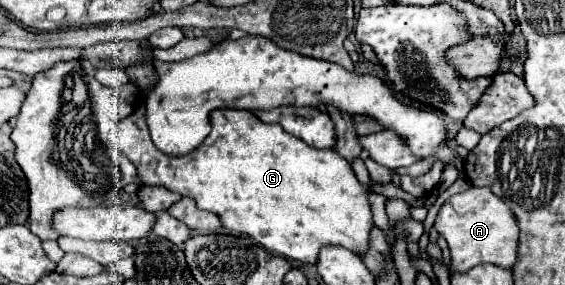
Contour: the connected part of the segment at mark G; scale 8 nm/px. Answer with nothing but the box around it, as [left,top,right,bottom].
[111,101,373,265]

